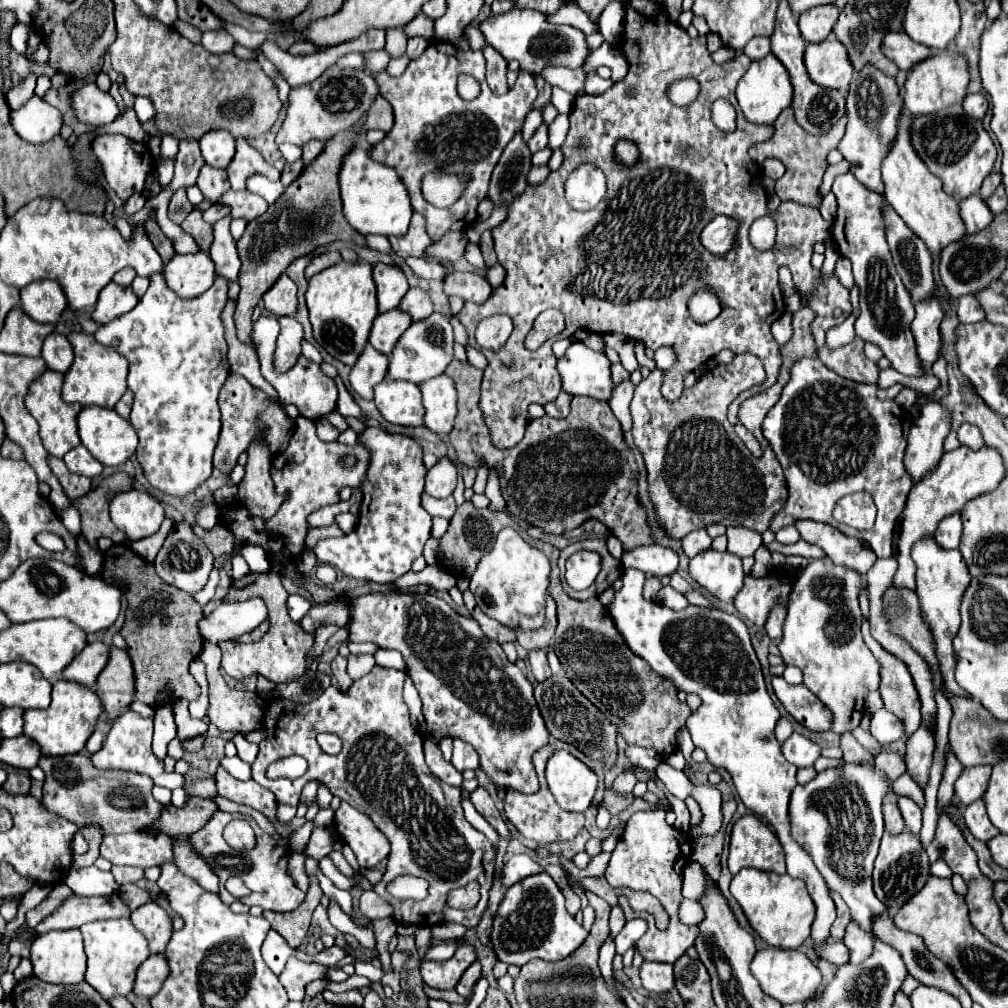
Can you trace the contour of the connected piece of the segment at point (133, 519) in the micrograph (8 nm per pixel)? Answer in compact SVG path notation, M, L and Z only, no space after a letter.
M139 489L119 493L111 501L111 521L117 529L125 531L131 541L155 535L163 519L165 513L161 503Z

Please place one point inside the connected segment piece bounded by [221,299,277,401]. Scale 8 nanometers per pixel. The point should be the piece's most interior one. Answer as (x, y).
(243, 361)

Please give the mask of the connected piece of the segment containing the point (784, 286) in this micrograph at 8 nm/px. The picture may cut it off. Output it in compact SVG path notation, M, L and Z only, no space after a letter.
M779 267L779 287L781 287L781 291L783 291L785 297L789 297L789 295L795 293L795 285L791 281L789 267Z

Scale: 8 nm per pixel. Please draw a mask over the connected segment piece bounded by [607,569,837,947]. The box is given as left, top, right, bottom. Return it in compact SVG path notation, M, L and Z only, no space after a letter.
M625 569L623 587L615 591L607 611L625 643L635 651L635 655L643 657L661 679L673 683L677 691L697 693L703 699L701 707L687 719L691 739L695 747L701 747L707 753L711 765L729 771L745 807L765 817L775 827L787 855L787 873L805 881L817 907L811 927L811 943L813 947L825 945L837 909L809 853L789 835L787 805L789 795L797 785L797 767L781 755L781 747L773 737L781 715L767 693L747 625L743 619L719 609L687 605L681 611L673 611L655 601L647 601L641 595L643 579L641 571Z

